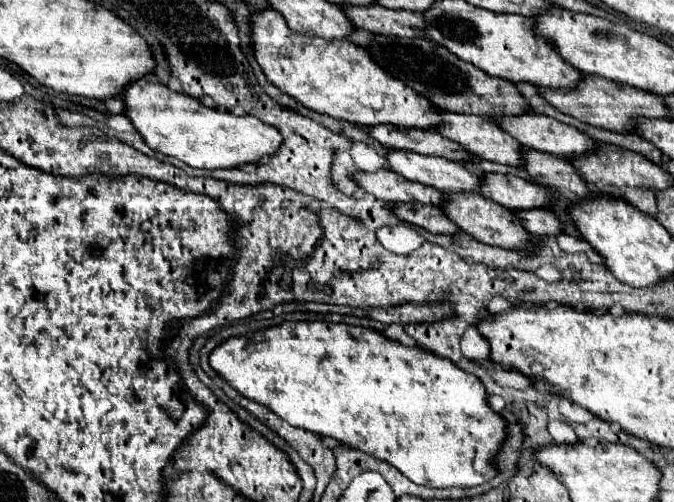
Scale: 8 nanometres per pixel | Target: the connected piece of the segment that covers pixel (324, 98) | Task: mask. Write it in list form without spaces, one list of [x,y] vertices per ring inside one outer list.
[[[274,9],[252,11],[250,39],[254,59],[262,67],[266,79],[282,93],[316,113],[364,127],[384,123],[396,127],[434,129],[440,123],[436,107],[428,99],[406,87],[400,79],[388,75],[364,49],[346,39],[326,41],[294,33],[286,27],[284,17]]]

